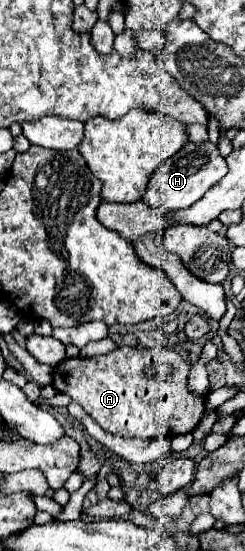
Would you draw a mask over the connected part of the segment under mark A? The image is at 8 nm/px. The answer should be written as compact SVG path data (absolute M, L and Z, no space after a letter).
M120 346L104 356L64 360L52 374L52 386L72 396L110 434L144 440L172 438L192 432L206 414L206 396L188 390L190 366L170 348Z

